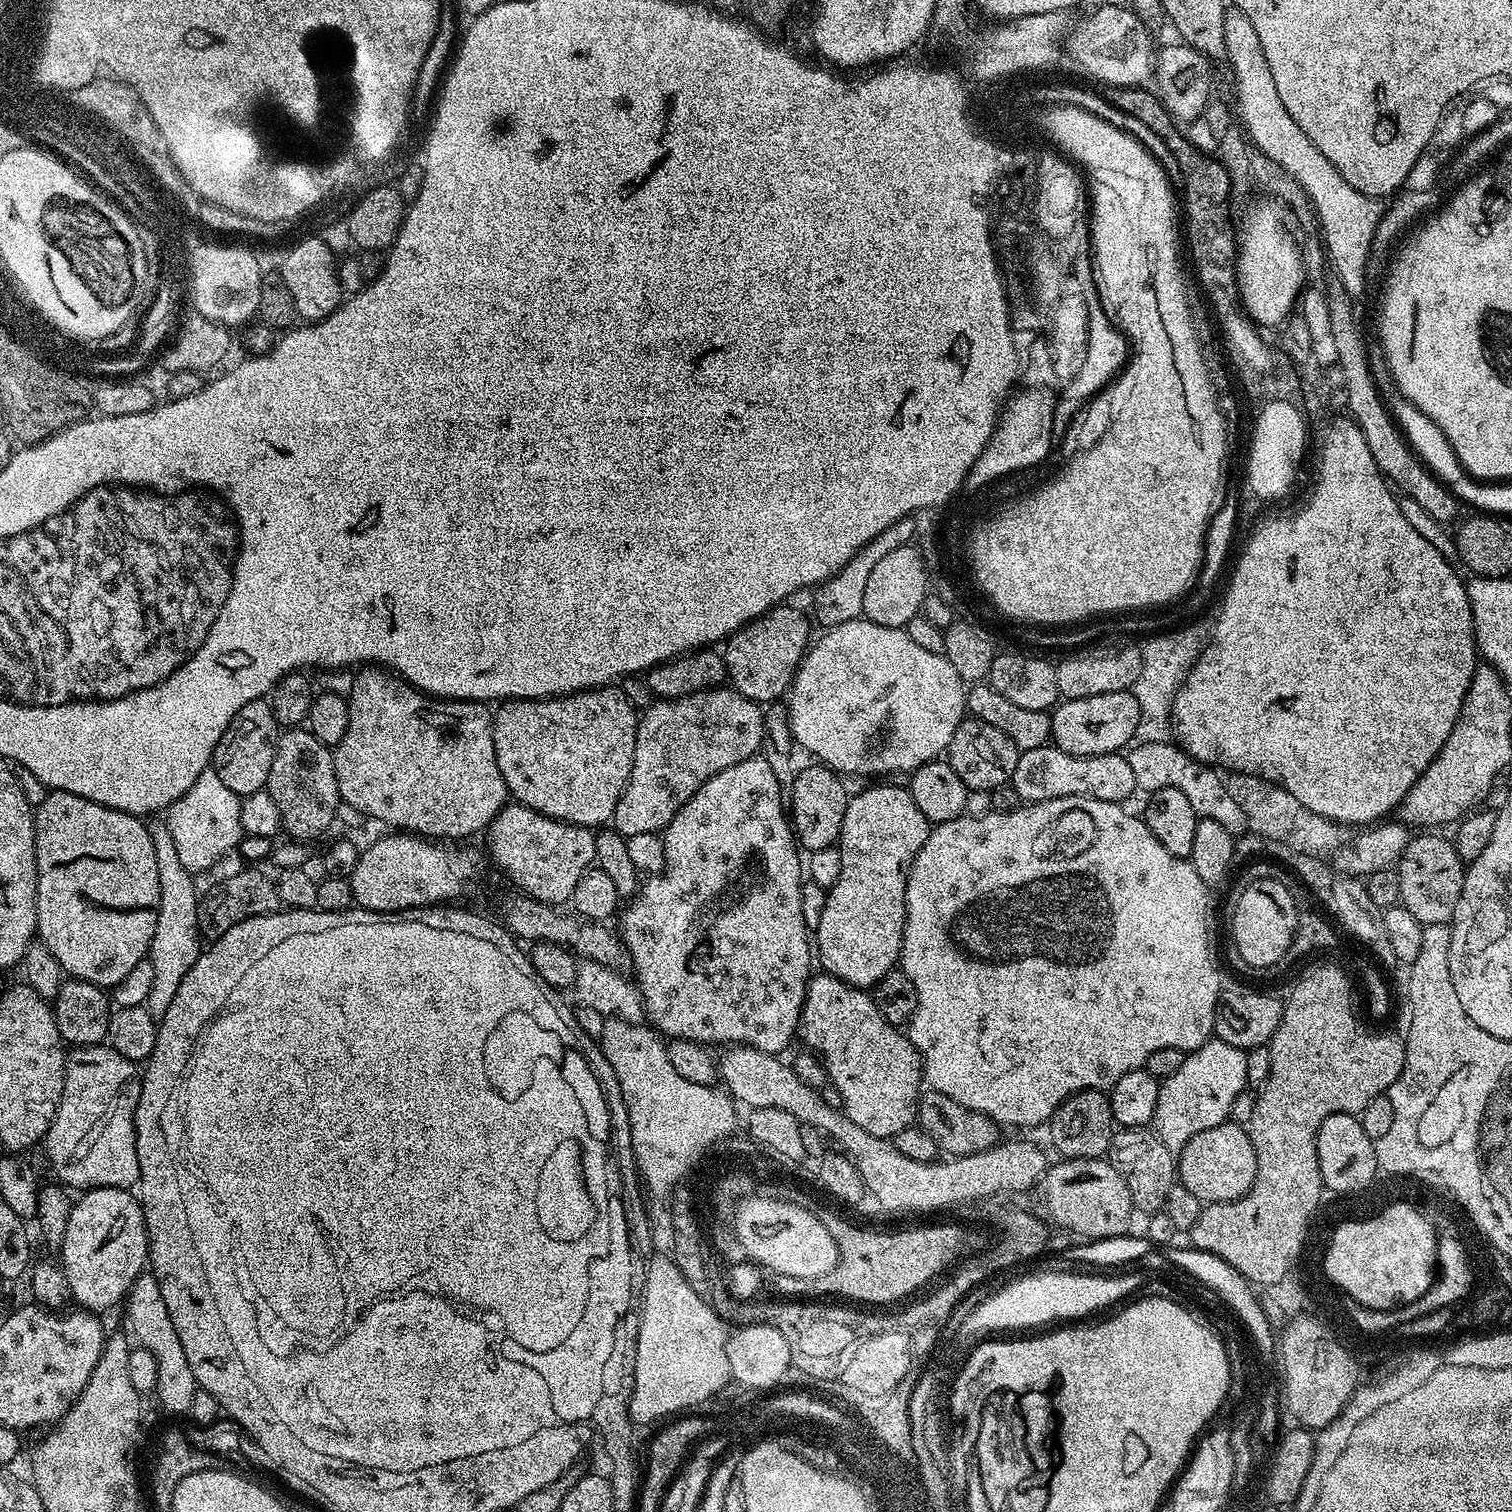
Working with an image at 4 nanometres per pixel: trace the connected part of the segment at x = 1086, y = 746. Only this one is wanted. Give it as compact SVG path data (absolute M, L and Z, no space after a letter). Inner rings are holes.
M1131 691L1107 692L1057 703L1051 718L1051 743L1055 747L1075 756L1101 756L1107 752L1119 753L1133 743L1139 722L1139 706Z

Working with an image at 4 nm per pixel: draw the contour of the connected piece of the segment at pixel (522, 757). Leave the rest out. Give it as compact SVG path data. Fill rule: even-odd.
M620 686L587 688L584 692L570 692L566 696L550 696L547 700L503 701L495 709L492 718L492 733L494 734L494 758L498 758L498 770L502 770L502 778L508 787L509 797L517 804L524 804L527 808L541 812L543 816L564 820L567 824L577 824L579 828L596 830L607 825L618 806L618 798L622 798L622 790L626 786L626 782L630 778L630 770L634 766L637 719L638 710L626 698L624 689Z

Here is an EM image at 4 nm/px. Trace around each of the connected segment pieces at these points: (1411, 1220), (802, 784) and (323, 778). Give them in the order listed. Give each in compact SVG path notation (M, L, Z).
M1406 1207L1387 1209L1386 1214L1371 1222L1339 1229L1327 1260L1334 1282L1348 1288L1362 1306L1382 1311L1422 1298L1435 1273L1431 1233L1420 1217Z
M812 762L809 768L801 767L790 791L790 823L799 847L805 853L833 847L839 841L842 818L846 818L846 806L850 792L844 789L839 775L831 768Z
M295 727L285 729L276 742L275 760L270 766L270 778L266 791L274 802L278 802L278 810L282 821L283 831L293 840L307 842L315 836L320 836L331 824L337 823L336 811L342 802L338 790L338 778L334 772L333 751L325 744L318 742L312 732L306 728Z

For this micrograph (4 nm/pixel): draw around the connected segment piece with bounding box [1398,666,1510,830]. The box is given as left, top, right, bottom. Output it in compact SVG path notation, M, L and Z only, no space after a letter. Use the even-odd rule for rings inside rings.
M1477 667L1450 738L1442 746L1440 755L1430 762L1430 766L1421 774L1418 782L1410 786L1406 798L1400 803L1398 816L1405 825L1421 824L1424 830L1435 829L1432 828L1435 824L1455 825L1479 805L1476 803L1487 792L1493 791L1494 785L1488 780L1468 780L1468 758L1476 758L1476 750L1492 750L1496 718L1506 718L1504 700L1510 694L1502 694L1505 683L1504 677L1495 668Z

